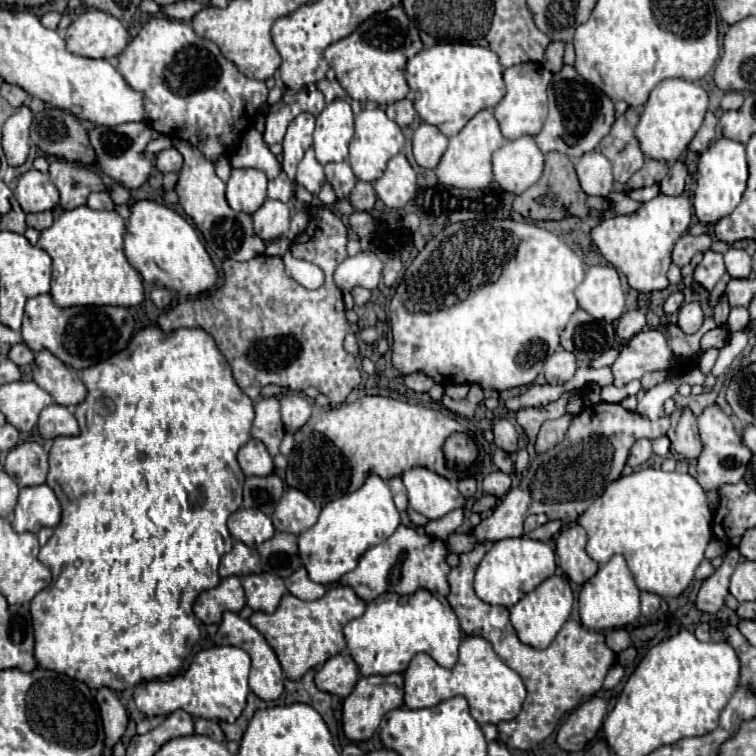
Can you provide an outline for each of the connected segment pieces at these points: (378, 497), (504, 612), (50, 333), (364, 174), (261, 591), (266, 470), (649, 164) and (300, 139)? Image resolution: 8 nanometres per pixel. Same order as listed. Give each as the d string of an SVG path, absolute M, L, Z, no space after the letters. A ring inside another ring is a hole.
M375 474L367 476L365 484L357 492L325 504L317 524L299 536L299 556L309 572L309 578L321 584L337 582L343 574L357 566L365 550L385 542L395 532L399 522L399 512L393 504L387 482Z
M481 544L475 550L459 556L461 564L449 572L451 592L449 592L447 600L461 622L461 630L467 636L475 634L475 636L489 640L493 644L495 654L523 678L525 688L527 688L525 704L517 718L513 718L509 722L499 722L497 730L499 730L499 740L507 748L529 750L529 748L535 748L541 740L545 740L559 726L561 718L567 712L571 712L585 698L591 698L601 690L603 678L605 678L607 670L615 664L617 656L605 644L603 632L587 630L583 624L579 624L575 620L567 620L565 626L555 636L555 640L543 650L523 644L517 638L517 632L509 622L509 610L505 606L491 606L487 602L479 600L473 590L473 576L475 576L479 562L485 556L485 552L487 552L487 548Z
M49 294L29 298L21 326L23 342L37 354L43 348L53 352L61 362L75 370L89 368L97 362L127 348L135 332L135 320L127 308L121 306L71 306L59 308Z
M381 108L361 110L361 114L355 118L353 142L349 144L349 164L355 176L363 182L375 182L377 178L381 178L389 158L401 152L403 144L405 144L405 136L401 128L393 120L389 120Z
M269 572L261 574L249 574L243 578L243 588L245 588L245 598L247 606L259 612L275 612L279 606L283 594L285 594L285 582Z
M249 440L237 452L237 462L245 476L269 476L273 472L273 460L261 440Z
M647 158L645 164L643 164L643 168L637 170L637 172L629 178L627 186L629 186L631 190L633 190L633 188L651 186L651 184L659 182L659 180L667 174L667 170L669 170L669 168L667 168L665 162L659 162L659 160L651 160L651 158Z
M301 112L295 116L285 132L283 138L283 172L295 182L295 170L301 162L305 150L313 144L313 130L315 130L315 116L309 112Z

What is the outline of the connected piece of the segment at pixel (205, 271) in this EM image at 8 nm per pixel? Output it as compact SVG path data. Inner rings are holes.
M141 200L133 204L125 234L125 256L145 282L165 286L185 296L199 296L217 284L217 268L211 262L195 228L165 204Z

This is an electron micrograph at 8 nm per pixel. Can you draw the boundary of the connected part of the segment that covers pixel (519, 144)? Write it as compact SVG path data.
M533 136L509 140L493 154L495 180L511 194L523 194L533 186L541 178L543 166L545 154L537 148Z

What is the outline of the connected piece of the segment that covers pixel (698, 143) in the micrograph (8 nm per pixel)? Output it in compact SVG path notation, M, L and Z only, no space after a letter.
M707 112L703 126L701 126L701 130L695 134L695 138L693 138L693 142L689 144L689 148L695 150L695 152L705 152L707 146L711 144L711 140L715 138L715 126L717 126L715 114L713 114L713 112Z

